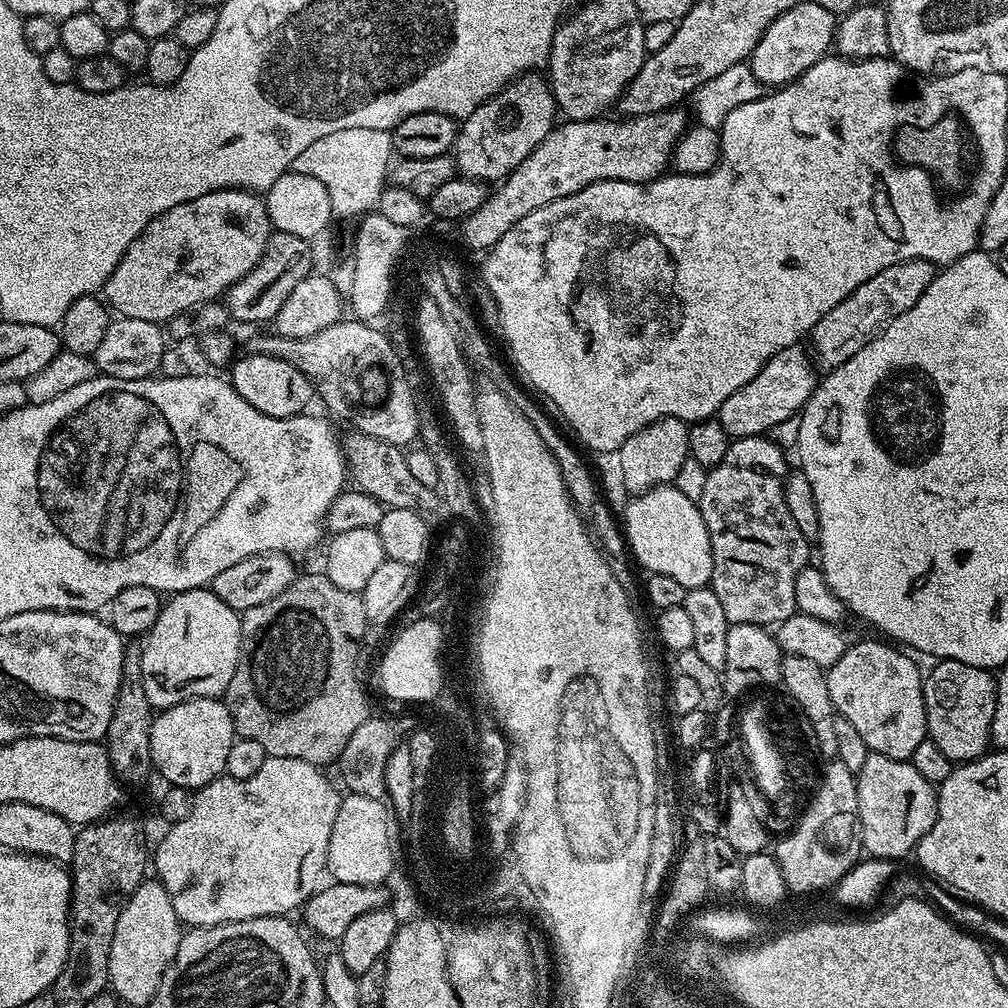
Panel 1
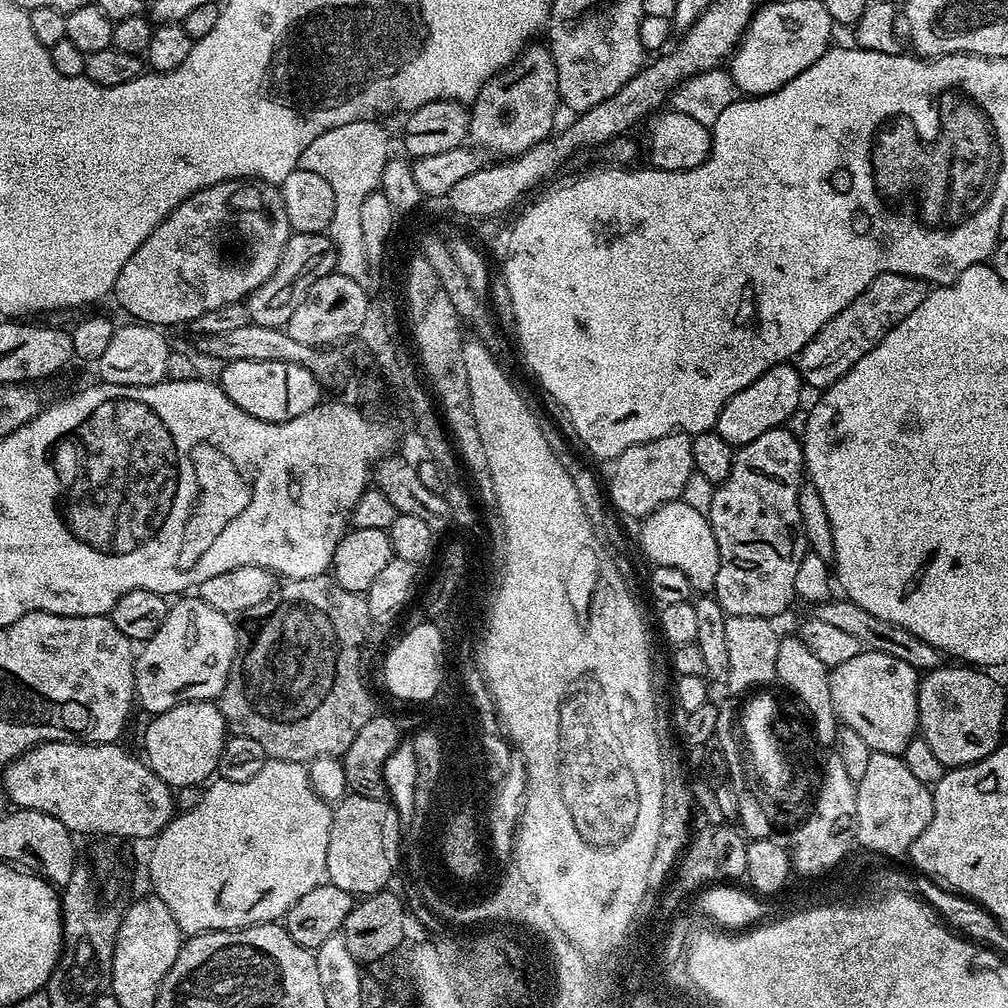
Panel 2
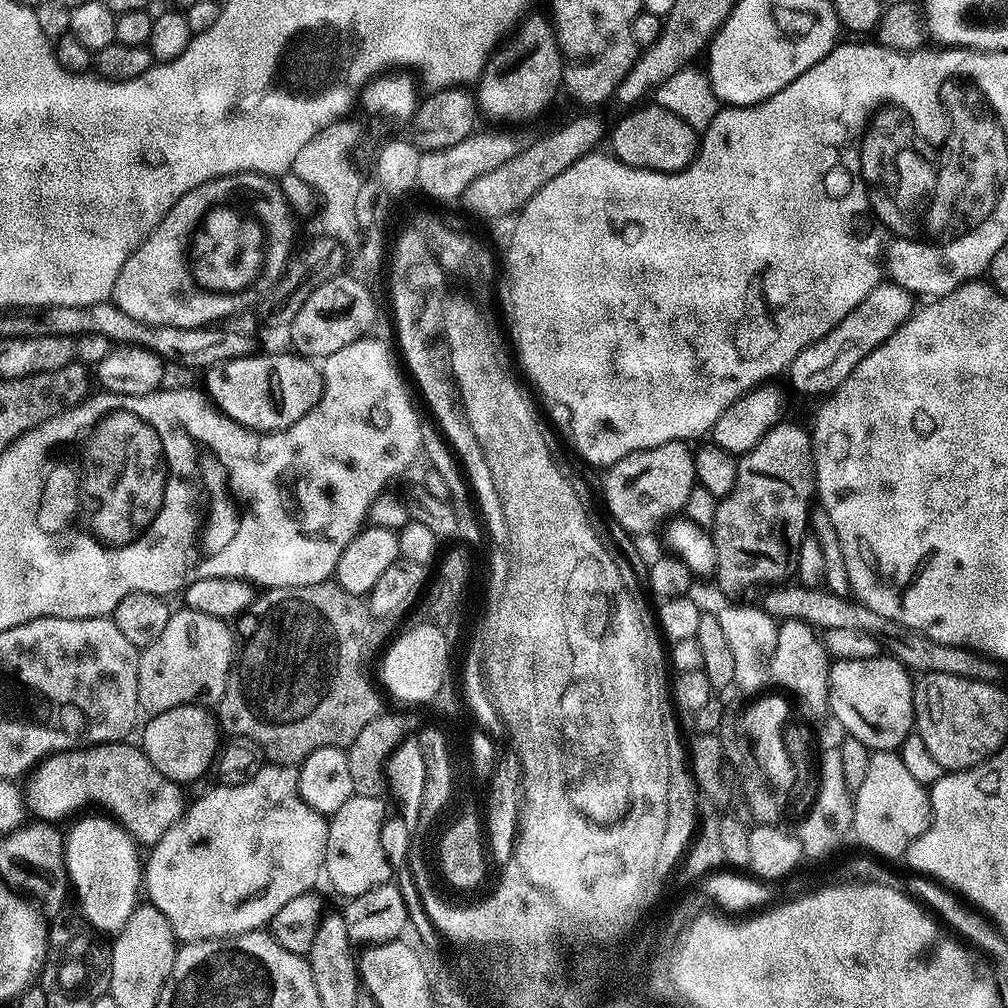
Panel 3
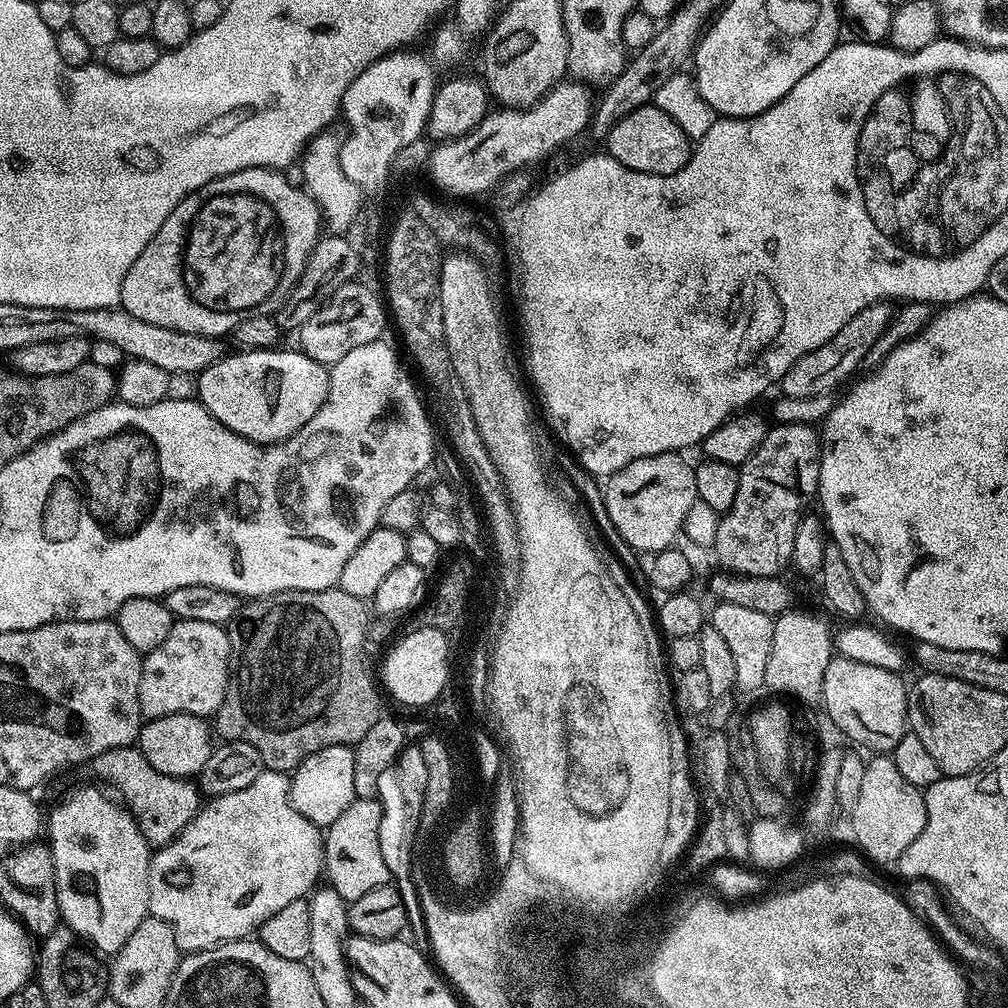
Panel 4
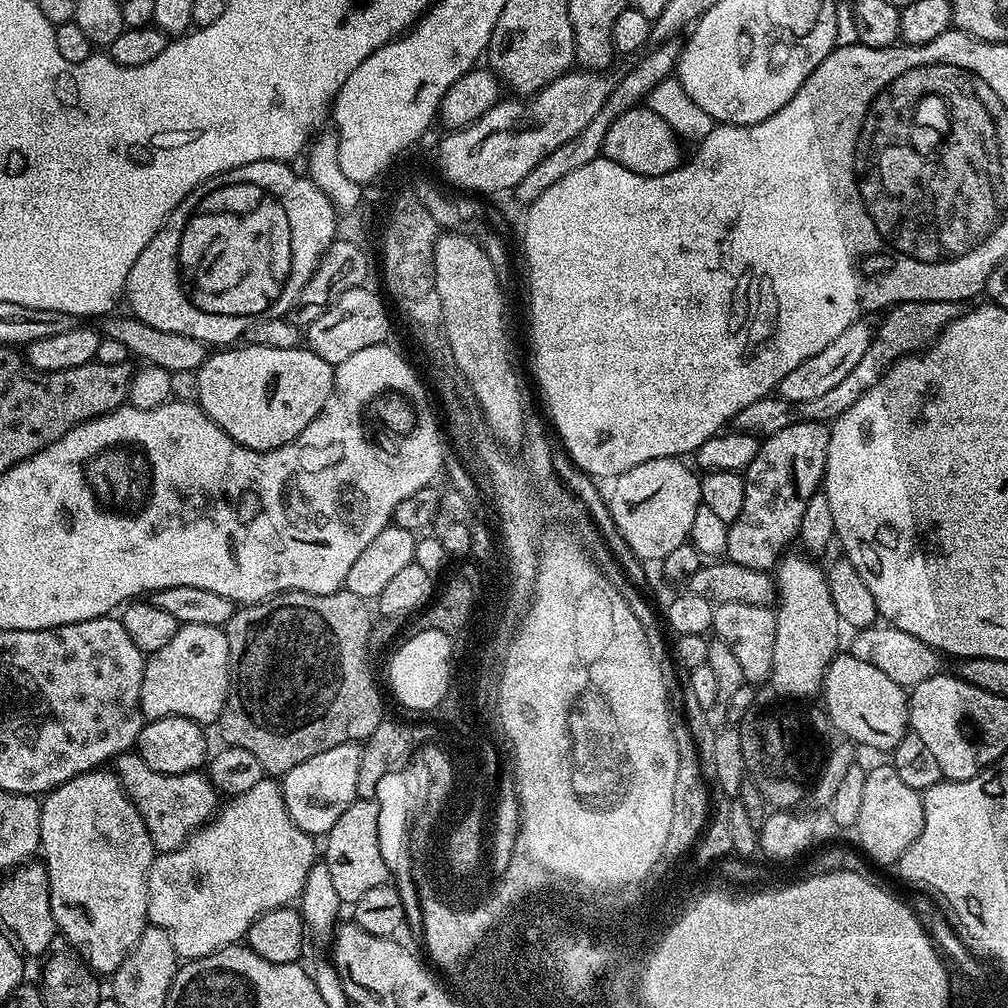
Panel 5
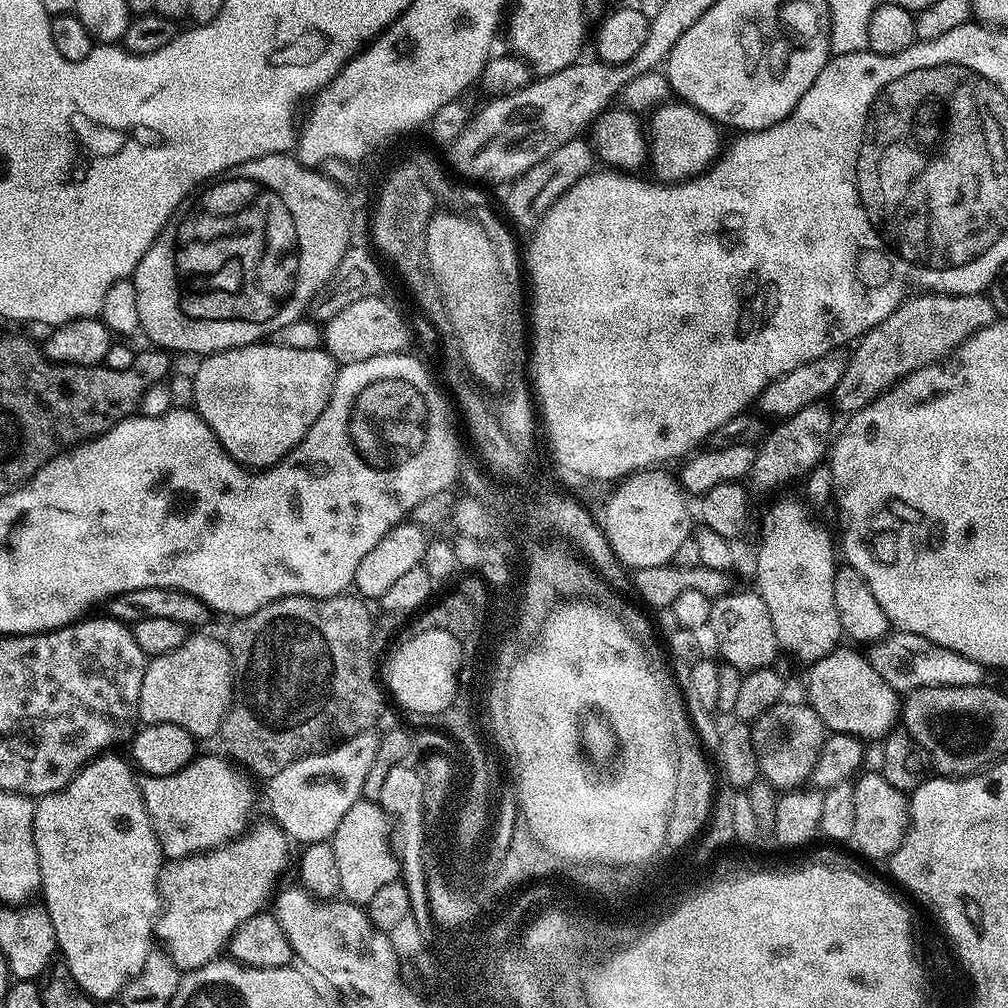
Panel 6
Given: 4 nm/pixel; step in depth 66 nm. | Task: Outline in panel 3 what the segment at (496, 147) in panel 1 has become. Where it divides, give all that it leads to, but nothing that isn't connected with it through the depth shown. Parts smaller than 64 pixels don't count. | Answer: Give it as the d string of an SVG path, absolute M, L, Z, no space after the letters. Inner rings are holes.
M531 16L521 19L515 35L503 46L497 47L496 51L489 56L488 65L484 67L484 73L480 75L478 87L474 92L479 111L483 115L485 112L492 120L501 120L504 124L524 124L527 120L542 115L551 106L556 91L561 91L562 88L564 58L560 55L560 46L556 43L555 31L545 17L543 20L540 16Z

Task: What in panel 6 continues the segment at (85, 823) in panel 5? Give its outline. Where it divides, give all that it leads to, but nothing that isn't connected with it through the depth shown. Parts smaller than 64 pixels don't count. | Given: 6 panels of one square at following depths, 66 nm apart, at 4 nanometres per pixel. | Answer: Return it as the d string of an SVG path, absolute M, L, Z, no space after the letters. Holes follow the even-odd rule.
M101 754L95 760L91 760L62 790L39 797L34 810L34 846L38 850L40 867L39 891L44 892L42 906L50 914L50 922L54 922L56 947L59 955L61 957L64 955L64 960L68 963L67 975L73 976L86 995L97 1002L107 1002L119 997L124 987L140 973L142 966L146 964L146 958L154 951L156 918L162 907L160 903L160 869L162 867L160 840L156 836L150 814L142 802L140 782L133 765L125 757L124 761L122 757L112 755L116 754Z

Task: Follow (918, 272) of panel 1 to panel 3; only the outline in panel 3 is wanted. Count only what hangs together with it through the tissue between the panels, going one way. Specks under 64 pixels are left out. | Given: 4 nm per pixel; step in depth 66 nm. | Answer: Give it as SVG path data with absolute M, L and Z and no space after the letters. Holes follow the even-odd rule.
M877 284L874 290L870 290L870 294L866 294L861 304L854 306L854 310L850 310L850 314L846 314L846 318L842 318L842 322L838 322L834 330L830 330L830 334L806 346L806 350L802 350L798 358L794 358L786 373L787 379L792 379L793 386L804 396L824 398L835 392L842 382L846 382L854 366L858 366L858 362L866 358L866 354L882 346L882 342L890 338L890 334L907 323L914 311L912 300L914 301L913 293L898 284Z

